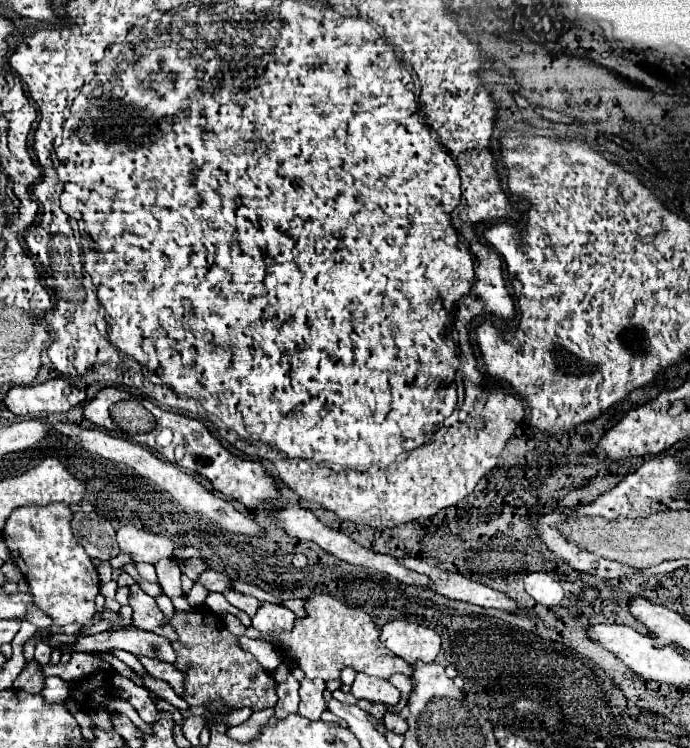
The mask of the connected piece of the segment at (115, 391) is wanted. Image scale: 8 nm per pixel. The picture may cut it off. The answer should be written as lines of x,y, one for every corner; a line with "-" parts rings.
103,388
87,406
83,408
83,416
91,420
95,426
105,430
117,430
115,422
109,416
109,408
121,400
129,400
131,394
119,390
119,388

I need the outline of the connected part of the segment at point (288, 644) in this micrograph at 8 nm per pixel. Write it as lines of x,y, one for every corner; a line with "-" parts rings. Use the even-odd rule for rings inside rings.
313,594
305,600
305,612
307,616
295,618
293,630
273,632
271,644
285,658
291,658
307,678
333,680
339,678
345,666
377,678
389,678
395,672
411,676
411,664
389,652
389,648
381,644
375,622
363,610
351,608
329,594

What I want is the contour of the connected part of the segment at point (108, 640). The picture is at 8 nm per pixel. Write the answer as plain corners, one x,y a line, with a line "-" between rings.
135,626
91,636
79,636
75,644
59,646
61,652
107,652
111,648
121,648
135,656
149,656
169,664
175,664
177,658
169,640

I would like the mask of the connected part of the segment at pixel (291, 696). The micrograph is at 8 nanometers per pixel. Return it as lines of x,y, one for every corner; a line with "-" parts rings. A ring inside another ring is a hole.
289,674
289,678
281,684
277,684
277,704
275,704
275,720
283,720
289,714
297,712
297,704
299,704
299,682

